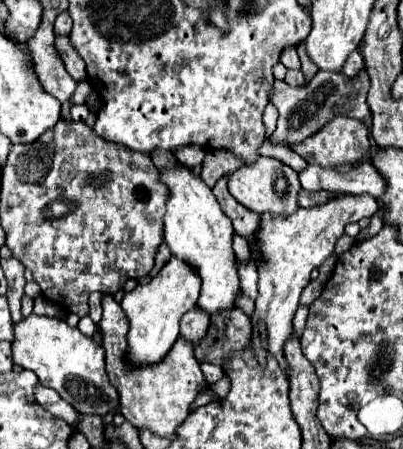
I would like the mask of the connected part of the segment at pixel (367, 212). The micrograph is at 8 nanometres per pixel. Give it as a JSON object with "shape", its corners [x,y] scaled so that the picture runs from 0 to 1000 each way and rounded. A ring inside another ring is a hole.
{"shape":[[[849,434],[814,448],[809,457],[739,465],[730,479],[650,479],[640,523],[630,528],[630,541],[620,541],[625,581],[635,586],[645,612],[635,693],[625,702],[625,724],[635,724],[625,742],[625,777],[645,817],[660,817],[665,795],[680,795],[695,822],[715,835],[720,822],[710,813],[705,768],[710,755],[720,755],[725,746],[725,710],[739,688],[744,657],[754,639],[769,630],[774,599],[794,595],[829,563],[829,546],[854,523],[854,506],[864,497],[888,497],[903,483],[923,483],[933,470],[938,448],[918,434]],[[645,715],[660,724],[665,777],[655,777],[655,768],[645,764]]]}

